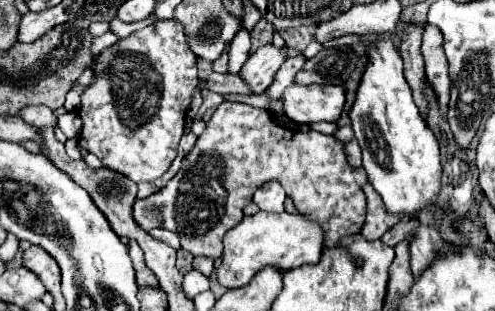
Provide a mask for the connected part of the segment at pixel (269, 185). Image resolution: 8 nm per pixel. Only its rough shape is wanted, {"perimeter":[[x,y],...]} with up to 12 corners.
{"perimeter":[[267,181],[253,193],[261,211],[283,213],[285,189]]}

